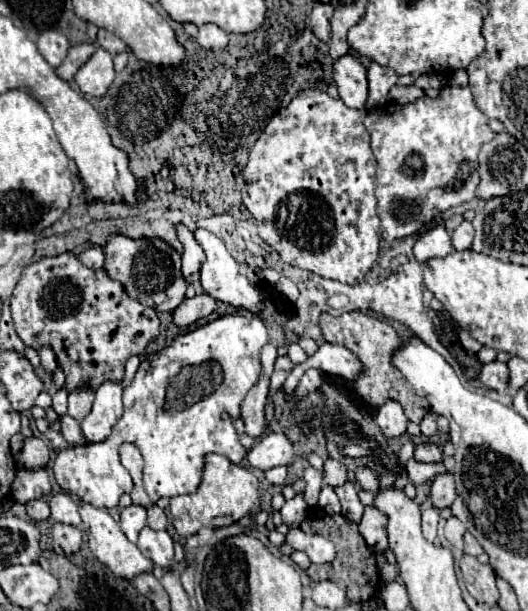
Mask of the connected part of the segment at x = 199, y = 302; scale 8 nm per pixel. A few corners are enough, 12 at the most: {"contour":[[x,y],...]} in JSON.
{"contour":[[209,294],[185,298],[173,312],[173,322],[187,328],[215,310]]}

